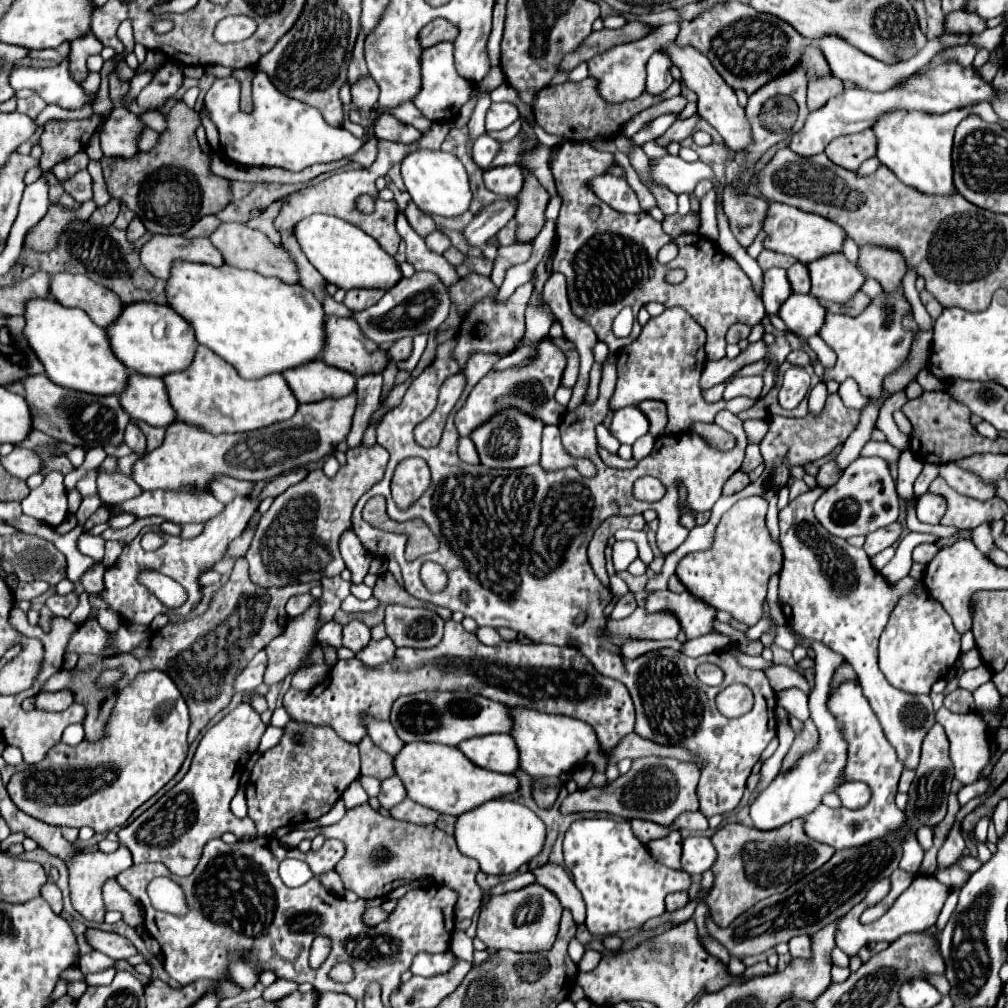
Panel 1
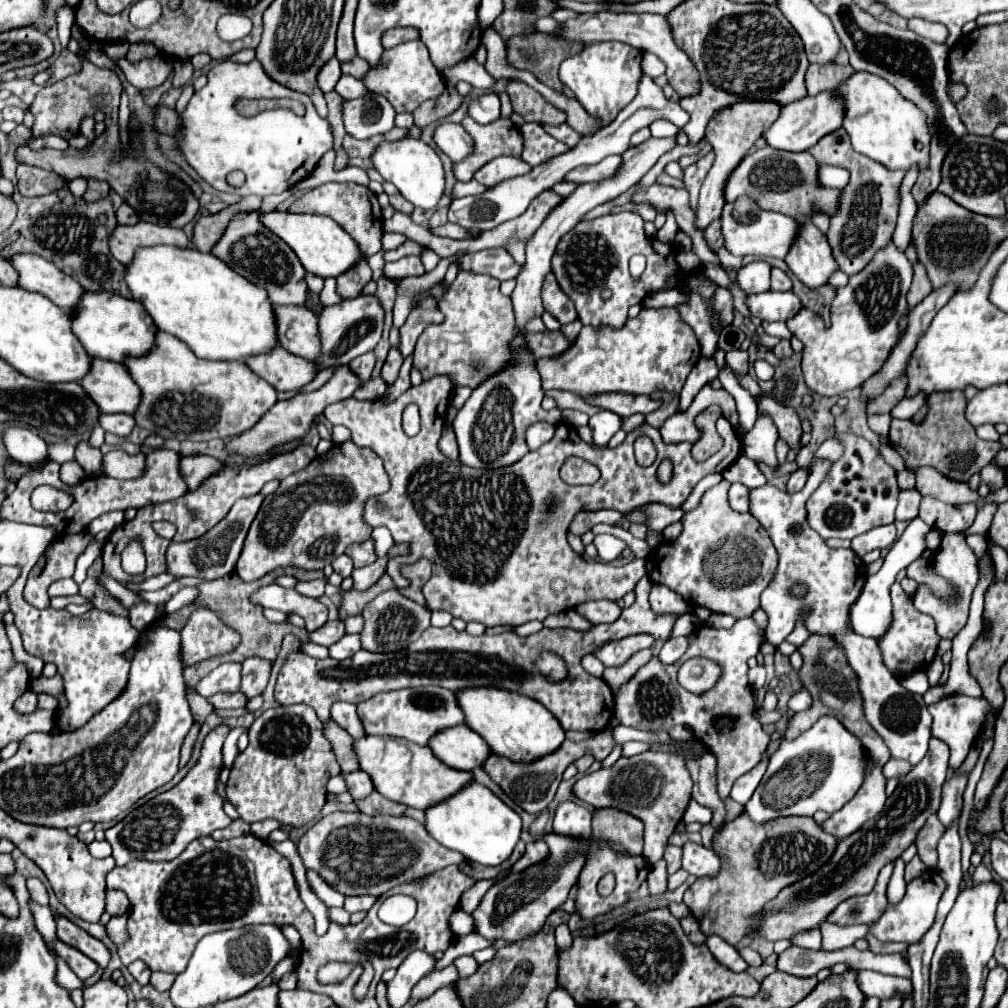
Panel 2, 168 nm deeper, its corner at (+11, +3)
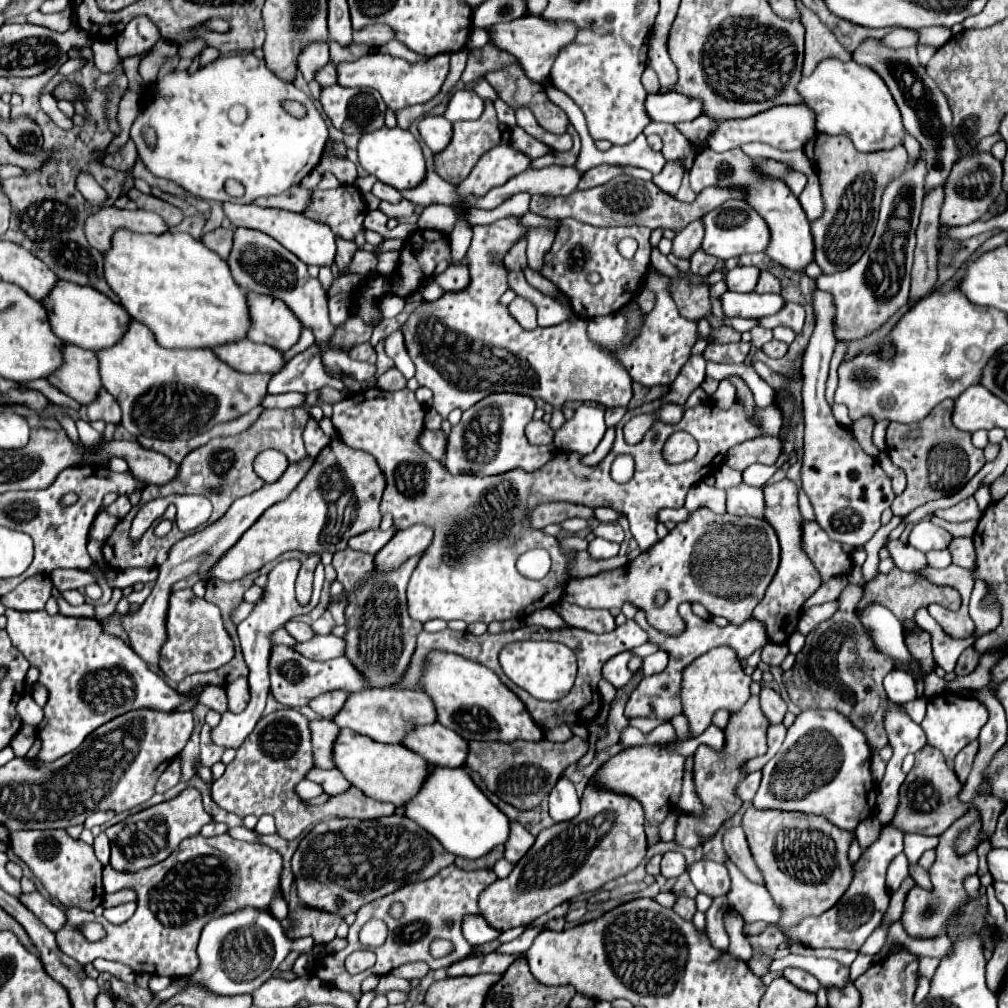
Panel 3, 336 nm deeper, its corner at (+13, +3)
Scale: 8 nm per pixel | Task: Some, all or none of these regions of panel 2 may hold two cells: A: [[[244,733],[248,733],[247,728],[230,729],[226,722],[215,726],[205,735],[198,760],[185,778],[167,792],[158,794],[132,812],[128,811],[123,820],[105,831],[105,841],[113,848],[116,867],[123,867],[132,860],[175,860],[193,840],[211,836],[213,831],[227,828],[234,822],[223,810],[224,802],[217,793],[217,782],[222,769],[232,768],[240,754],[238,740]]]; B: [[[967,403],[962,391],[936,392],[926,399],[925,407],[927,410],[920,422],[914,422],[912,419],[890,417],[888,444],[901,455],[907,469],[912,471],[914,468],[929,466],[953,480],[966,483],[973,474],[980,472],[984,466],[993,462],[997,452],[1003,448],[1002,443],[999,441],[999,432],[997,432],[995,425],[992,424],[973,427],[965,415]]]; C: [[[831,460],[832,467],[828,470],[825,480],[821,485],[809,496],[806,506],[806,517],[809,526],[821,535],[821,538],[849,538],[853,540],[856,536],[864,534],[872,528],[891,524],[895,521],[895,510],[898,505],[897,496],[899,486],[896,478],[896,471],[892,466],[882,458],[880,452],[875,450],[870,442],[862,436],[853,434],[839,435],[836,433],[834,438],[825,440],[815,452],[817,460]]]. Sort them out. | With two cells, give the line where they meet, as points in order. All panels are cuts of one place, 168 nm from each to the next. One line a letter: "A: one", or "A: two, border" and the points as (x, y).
A: two, border (230, 729), (222, 743), (221, 749), (224, 768)
B: two, border (976, 427), (975, 433), (979, 437), (986, 440), (998, 440)
C: two, border (834, 438), (843, 445), (844, 449), (841, 455), (833, 462)

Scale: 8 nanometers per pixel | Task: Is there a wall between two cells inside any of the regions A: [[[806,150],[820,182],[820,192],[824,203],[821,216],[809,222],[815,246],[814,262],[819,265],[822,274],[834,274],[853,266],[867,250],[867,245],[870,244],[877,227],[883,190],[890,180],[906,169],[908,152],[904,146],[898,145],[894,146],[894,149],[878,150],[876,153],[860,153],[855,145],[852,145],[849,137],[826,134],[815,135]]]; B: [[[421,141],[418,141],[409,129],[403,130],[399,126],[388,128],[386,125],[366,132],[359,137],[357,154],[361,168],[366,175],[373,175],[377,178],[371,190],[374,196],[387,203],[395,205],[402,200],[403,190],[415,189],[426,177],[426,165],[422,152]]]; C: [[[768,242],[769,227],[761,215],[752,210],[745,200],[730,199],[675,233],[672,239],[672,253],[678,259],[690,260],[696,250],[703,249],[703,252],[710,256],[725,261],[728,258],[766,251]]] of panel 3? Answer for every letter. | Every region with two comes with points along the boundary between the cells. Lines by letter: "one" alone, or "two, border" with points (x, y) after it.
A: one
B: two, border (377, 181), (380, 180), (388, 185), (392, 185), (400, 193)
C: two, border (700, 218), (703, 229), (700, 248)

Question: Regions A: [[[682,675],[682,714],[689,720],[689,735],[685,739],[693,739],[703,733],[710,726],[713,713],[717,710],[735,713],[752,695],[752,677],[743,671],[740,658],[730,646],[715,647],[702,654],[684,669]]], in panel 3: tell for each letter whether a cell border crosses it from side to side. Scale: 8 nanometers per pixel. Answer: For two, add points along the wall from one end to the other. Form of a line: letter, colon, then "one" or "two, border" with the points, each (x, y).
A: one

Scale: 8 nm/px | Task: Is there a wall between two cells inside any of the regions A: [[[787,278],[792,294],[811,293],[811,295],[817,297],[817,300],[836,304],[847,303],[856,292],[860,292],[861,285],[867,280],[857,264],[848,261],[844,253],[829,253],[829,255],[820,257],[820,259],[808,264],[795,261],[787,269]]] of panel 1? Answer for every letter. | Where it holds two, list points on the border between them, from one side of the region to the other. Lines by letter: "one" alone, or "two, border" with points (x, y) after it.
A: two, border (806, 264), (805, 267), (810, 281), (810, 292)

